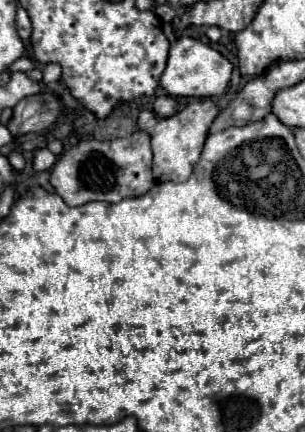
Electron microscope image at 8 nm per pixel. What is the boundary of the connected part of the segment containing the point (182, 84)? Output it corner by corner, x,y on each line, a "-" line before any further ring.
179,37
169,49
167,67
159,79
159,85
173,97
217,97
227,89
231,71
233,65
219,51
197,39

